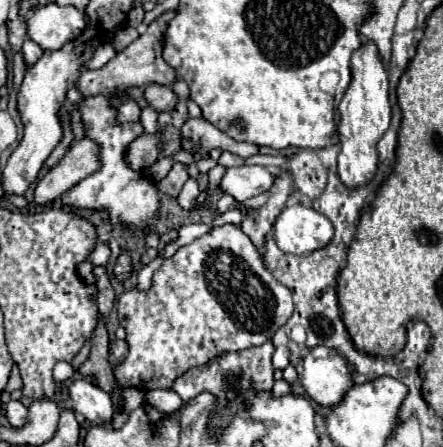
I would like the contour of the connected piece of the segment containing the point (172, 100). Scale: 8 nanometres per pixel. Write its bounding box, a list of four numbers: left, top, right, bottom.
[144,85,178,113]

